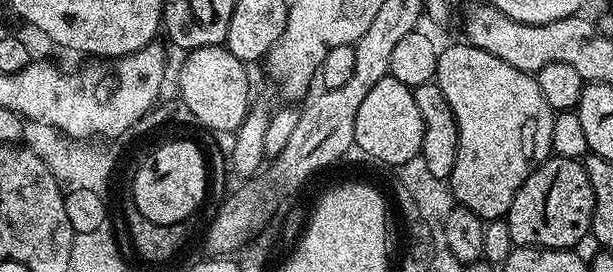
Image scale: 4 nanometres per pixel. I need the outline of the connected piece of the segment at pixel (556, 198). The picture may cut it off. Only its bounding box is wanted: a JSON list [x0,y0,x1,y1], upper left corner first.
[507,155,593,249]

